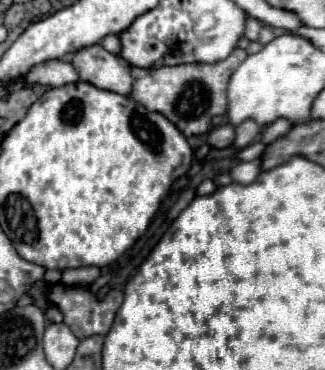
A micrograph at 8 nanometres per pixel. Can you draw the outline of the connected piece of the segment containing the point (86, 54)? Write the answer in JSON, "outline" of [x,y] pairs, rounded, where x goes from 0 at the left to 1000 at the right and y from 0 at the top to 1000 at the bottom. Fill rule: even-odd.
{"outline":[[[305,119],[237,135],[218,157],[218,173],[255,222],[378,259],[403,249],[409,216],[391,173],[366,151],[335,146]]]}

